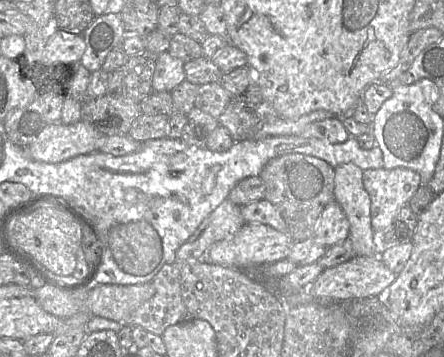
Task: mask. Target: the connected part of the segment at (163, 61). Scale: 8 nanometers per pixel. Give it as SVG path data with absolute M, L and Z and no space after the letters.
M165 51L157 56L152 77L153 92L171 92L185 79L184 62Z

